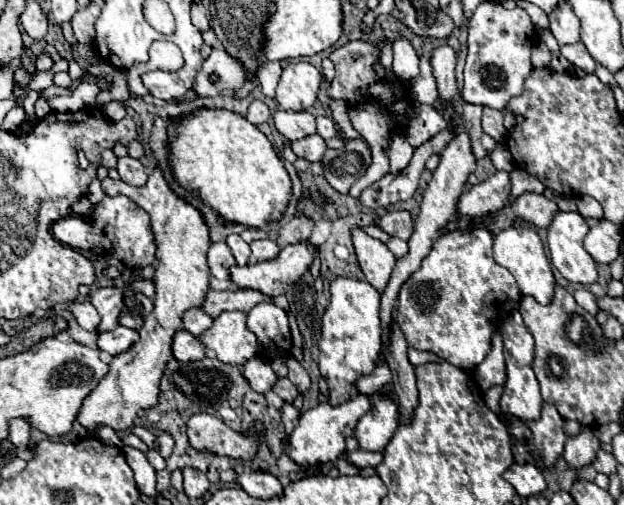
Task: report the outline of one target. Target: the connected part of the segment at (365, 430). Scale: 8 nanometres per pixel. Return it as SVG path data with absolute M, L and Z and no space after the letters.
M375 400L375 408L363 416L355 428L361 450L383 452L399 426L399 412L393 400Z

